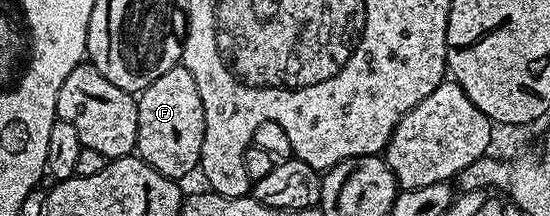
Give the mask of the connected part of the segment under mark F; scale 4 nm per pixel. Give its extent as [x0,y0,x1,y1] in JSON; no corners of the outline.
[135,66,205,180]

